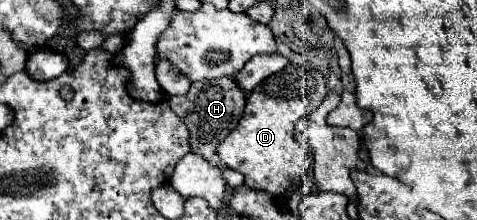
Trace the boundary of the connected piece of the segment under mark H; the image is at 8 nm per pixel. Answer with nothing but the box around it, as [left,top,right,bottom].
[169,78,247,160]

